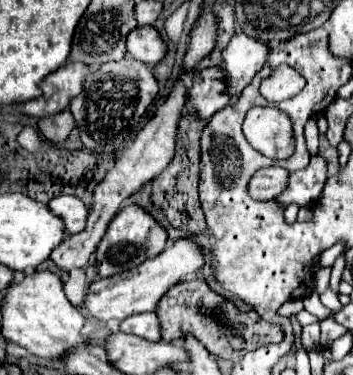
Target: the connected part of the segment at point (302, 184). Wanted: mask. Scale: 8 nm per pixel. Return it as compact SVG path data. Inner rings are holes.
M313 156L305 170L293 172L289 176L287 190L279 196L279 202L285 206L289 206L293 202L299 206L307 206L321 196L325 180L327 180L325 160L321 156Z

